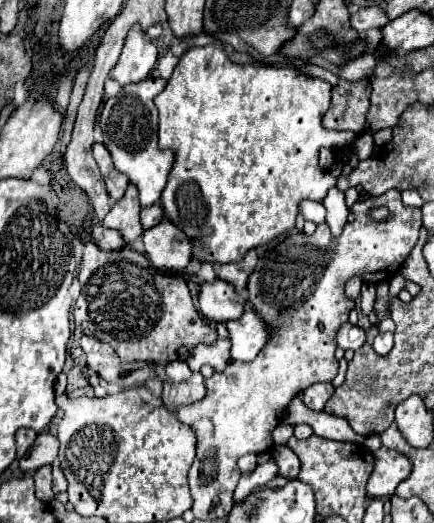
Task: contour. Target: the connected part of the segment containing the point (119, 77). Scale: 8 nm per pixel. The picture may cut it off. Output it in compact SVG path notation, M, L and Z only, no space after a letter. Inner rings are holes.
M134 26L128 32L124 50L120 54L118 64L110 72L110 78L126 86L130 82L142 82L152 72L158 60L158 48L144 36L140 26Z

